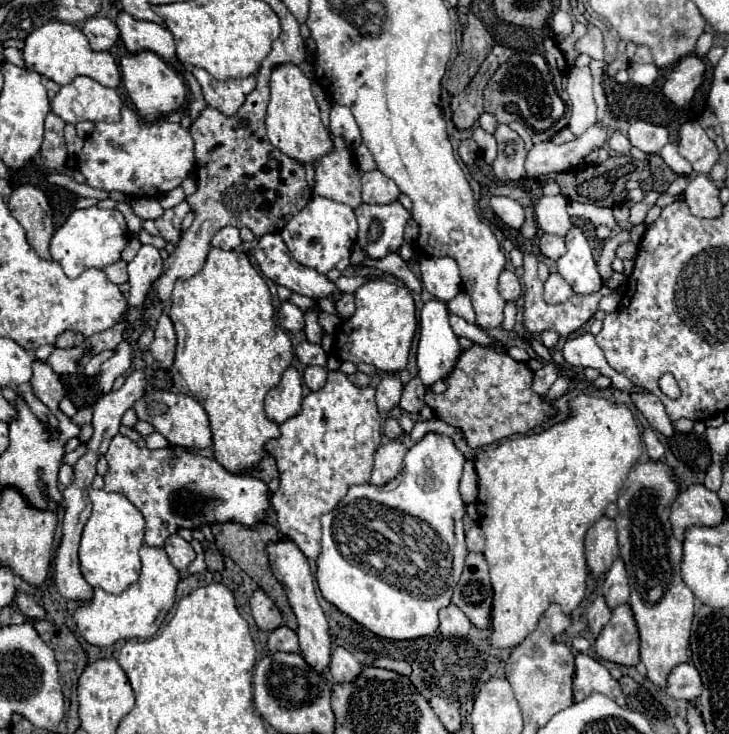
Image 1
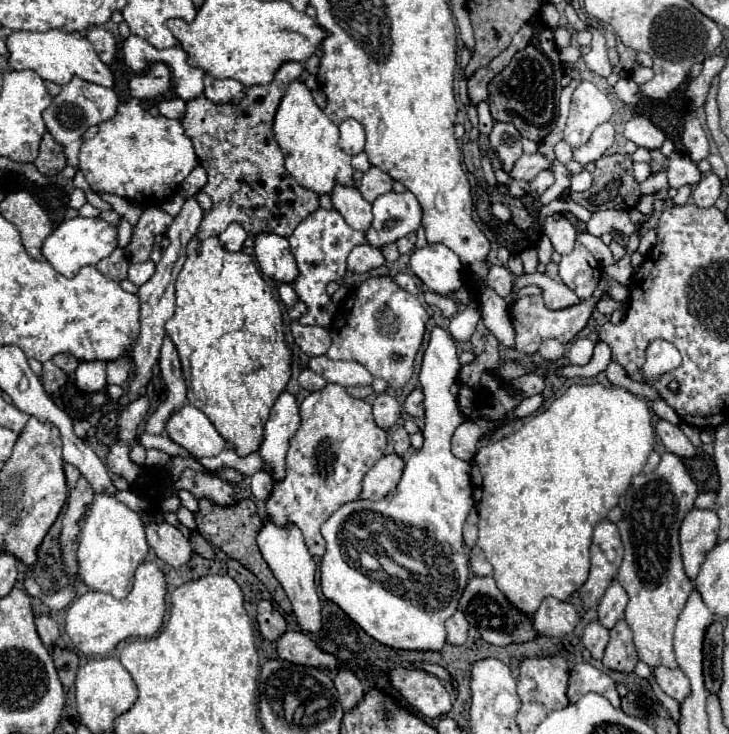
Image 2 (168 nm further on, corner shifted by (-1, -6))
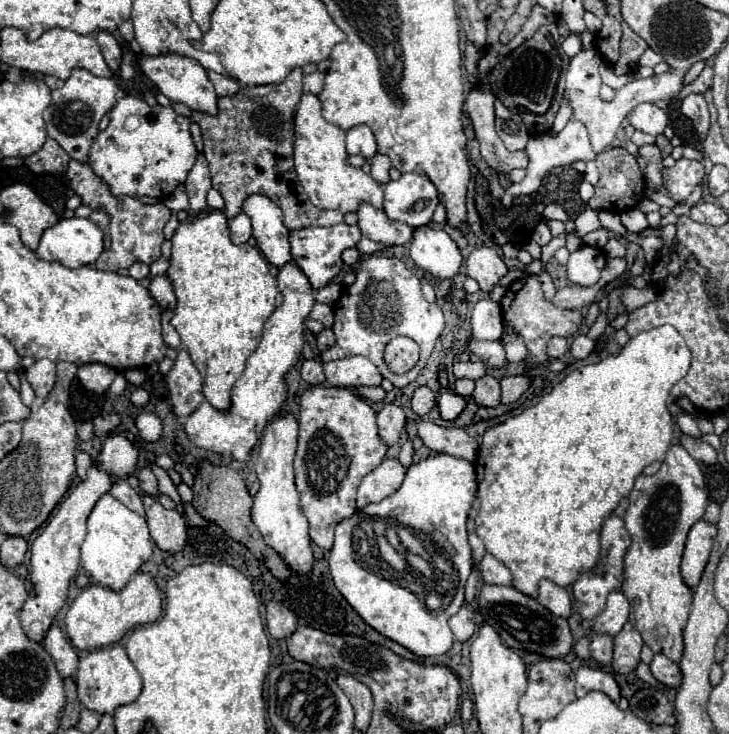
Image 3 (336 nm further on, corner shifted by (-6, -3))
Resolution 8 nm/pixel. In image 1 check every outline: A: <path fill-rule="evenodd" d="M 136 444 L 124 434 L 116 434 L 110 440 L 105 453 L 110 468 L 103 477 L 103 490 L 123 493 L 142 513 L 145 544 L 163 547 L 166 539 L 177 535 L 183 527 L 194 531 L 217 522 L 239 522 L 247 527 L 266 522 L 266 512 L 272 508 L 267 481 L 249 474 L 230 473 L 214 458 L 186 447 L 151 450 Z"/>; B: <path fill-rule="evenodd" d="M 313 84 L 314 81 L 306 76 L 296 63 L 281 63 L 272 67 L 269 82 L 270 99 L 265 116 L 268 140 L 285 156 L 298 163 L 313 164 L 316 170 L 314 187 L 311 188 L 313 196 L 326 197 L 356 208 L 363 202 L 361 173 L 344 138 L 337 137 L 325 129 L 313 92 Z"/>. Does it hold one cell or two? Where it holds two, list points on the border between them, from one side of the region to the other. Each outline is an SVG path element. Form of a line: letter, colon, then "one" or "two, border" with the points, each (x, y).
A: one
B: two, border (329, 133), (329, 140), (332, 143), (331, 149), (312, 163)

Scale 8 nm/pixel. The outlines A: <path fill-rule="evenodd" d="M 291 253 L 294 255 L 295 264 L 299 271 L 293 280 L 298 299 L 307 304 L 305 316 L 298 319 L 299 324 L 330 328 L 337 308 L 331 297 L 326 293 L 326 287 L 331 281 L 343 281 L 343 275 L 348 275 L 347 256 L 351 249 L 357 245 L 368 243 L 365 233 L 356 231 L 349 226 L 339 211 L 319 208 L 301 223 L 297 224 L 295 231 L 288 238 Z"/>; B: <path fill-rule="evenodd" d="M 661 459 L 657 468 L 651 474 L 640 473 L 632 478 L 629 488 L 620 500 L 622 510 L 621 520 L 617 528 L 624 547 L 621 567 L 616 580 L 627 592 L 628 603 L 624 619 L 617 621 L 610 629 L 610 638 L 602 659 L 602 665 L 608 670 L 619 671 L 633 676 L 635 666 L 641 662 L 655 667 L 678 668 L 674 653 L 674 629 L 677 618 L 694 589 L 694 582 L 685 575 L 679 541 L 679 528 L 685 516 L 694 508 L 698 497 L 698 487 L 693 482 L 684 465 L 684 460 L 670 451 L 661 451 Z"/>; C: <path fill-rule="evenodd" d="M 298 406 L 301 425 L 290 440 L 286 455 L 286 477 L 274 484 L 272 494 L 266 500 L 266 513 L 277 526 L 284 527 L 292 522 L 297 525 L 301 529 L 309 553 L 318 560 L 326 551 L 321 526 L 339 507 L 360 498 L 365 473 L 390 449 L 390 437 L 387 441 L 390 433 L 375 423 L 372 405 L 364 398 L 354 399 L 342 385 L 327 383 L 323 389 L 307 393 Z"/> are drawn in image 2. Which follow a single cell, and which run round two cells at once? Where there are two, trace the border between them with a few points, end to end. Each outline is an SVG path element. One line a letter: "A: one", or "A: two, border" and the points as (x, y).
A: one
B: two, border (623, 620), (628, 624), (633, 635), (633, 644), (639, 660)
C: one

